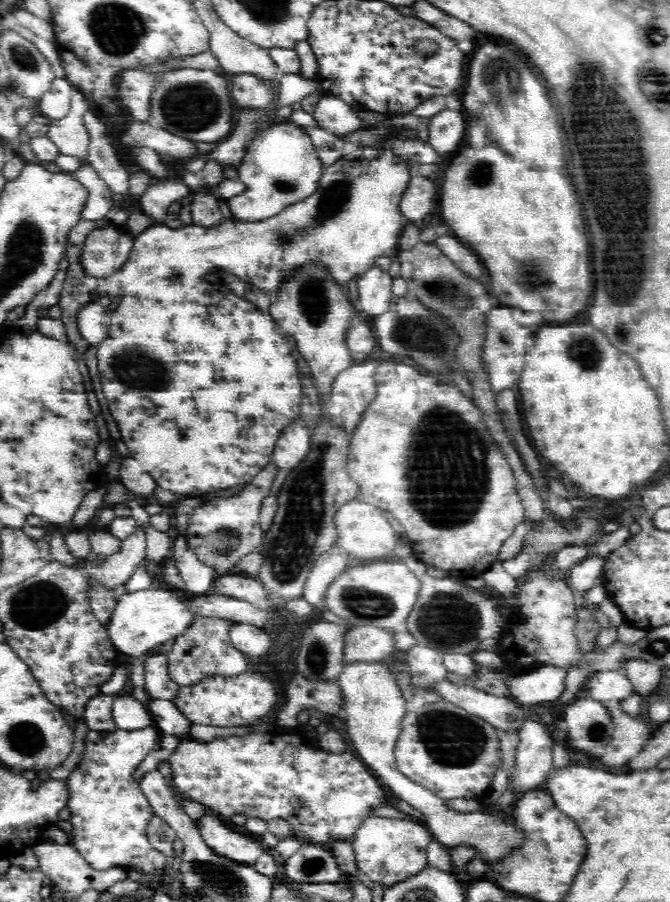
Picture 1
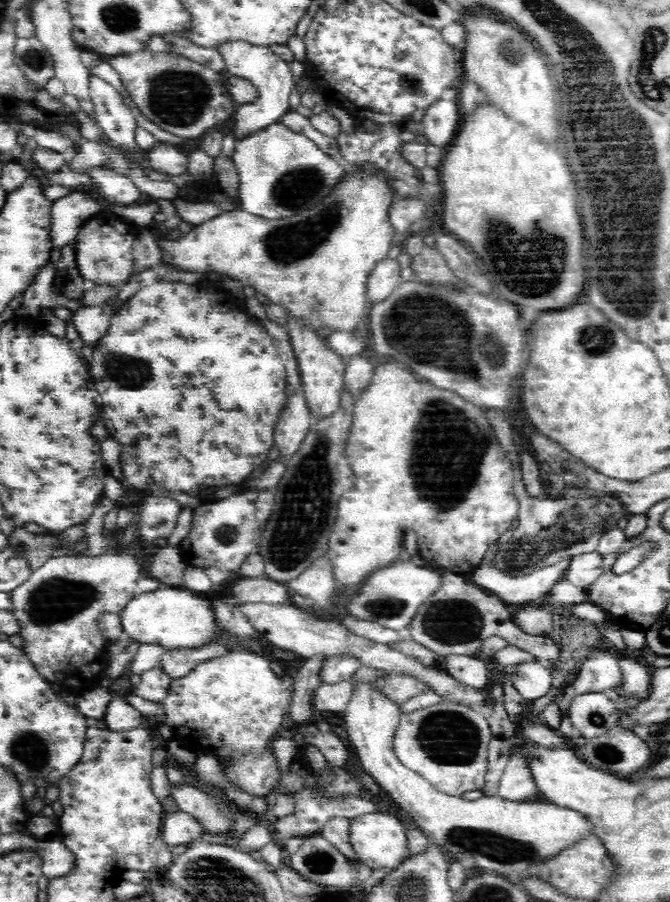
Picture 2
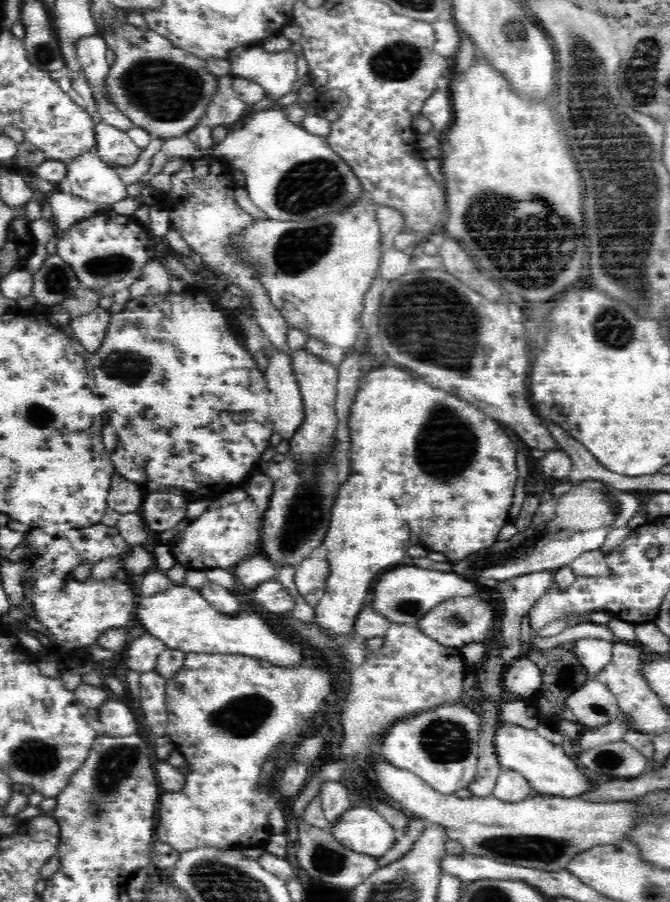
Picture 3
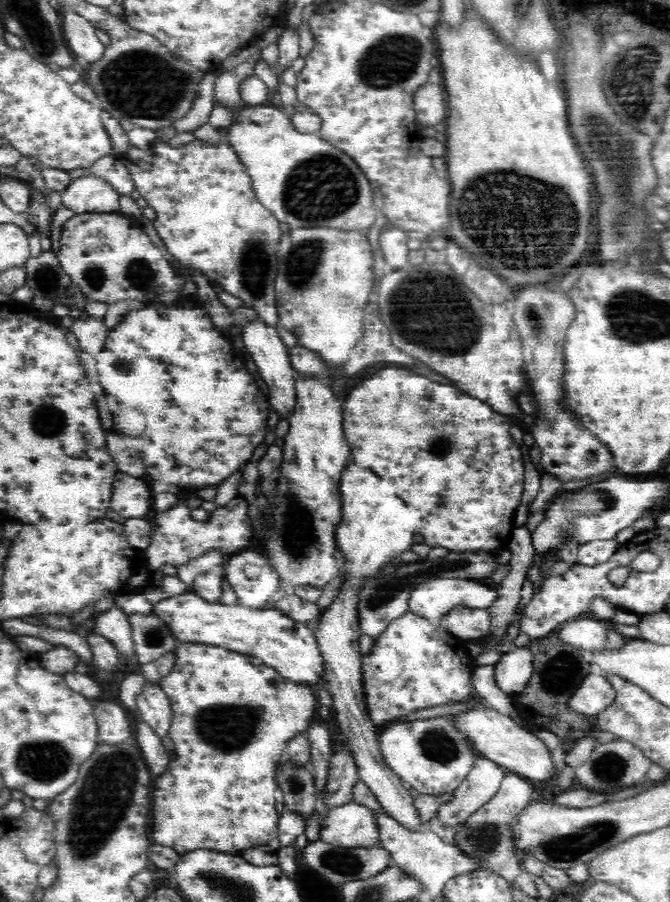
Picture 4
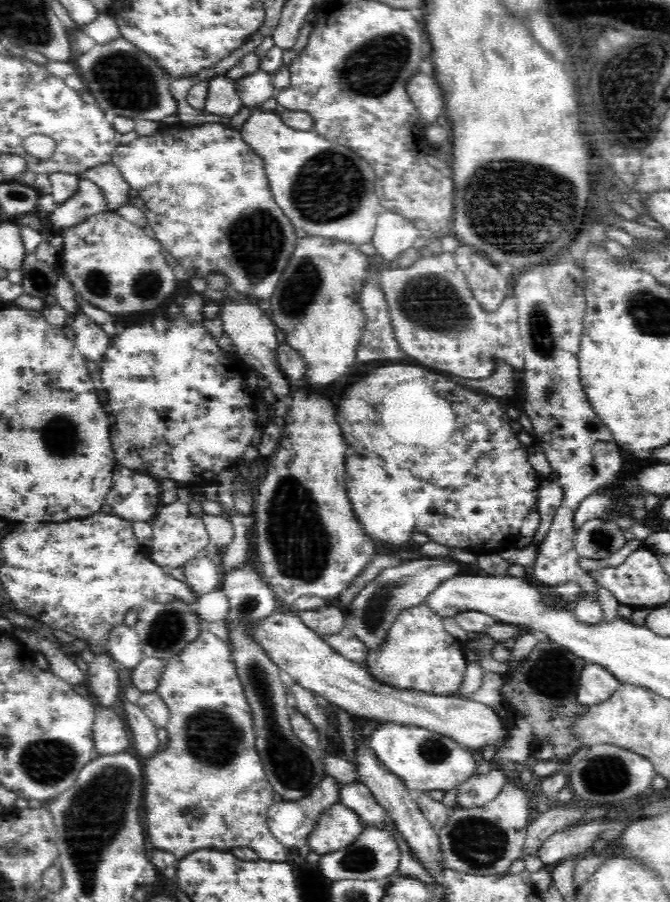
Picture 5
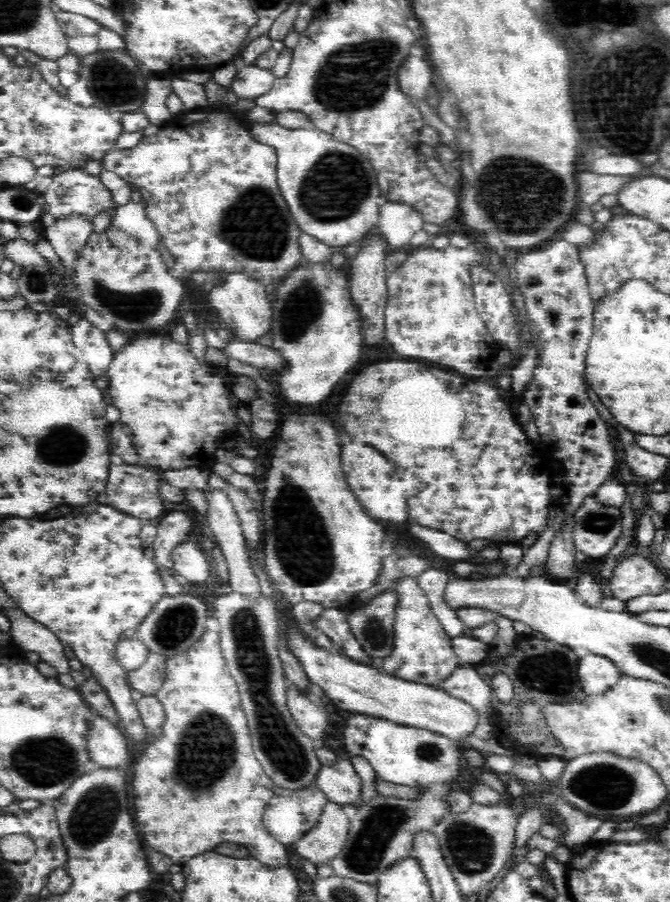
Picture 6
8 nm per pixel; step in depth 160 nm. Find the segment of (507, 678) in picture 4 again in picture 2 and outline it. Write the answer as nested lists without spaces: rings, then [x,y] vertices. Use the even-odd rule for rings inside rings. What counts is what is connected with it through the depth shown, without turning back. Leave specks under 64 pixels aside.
[[[534,660],[509,670],[510,684],[530,702],[543,697],[552,688],[550,667]]]

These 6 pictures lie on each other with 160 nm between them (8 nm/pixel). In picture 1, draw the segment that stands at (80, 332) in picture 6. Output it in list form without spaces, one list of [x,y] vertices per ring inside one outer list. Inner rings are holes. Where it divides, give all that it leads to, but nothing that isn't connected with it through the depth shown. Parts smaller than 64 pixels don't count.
[[[89,302],[80,312],[78,317],[78,326],[84,339],[90,345],[98,346],[108,338],[111,331],[112,315],[111,310],[106,309],[106,302]]]

